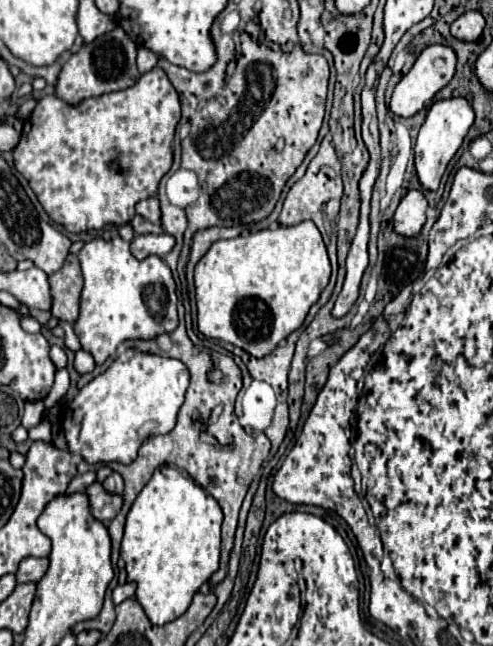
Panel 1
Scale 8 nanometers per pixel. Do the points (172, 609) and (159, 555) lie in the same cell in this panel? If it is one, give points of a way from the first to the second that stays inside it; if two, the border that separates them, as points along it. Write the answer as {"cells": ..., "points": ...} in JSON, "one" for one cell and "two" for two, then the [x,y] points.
{"cells":"one","points":[[155,580]]}

